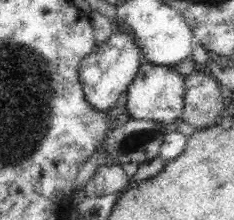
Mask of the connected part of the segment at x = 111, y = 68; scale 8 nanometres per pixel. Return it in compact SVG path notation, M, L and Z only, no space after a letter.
M114 33L89 55L84 57L79 68L79 81L87 103L93 110L111 110L118 97L126 91L137 75L141 64L146 61L140 53L138 44L132 33Z

